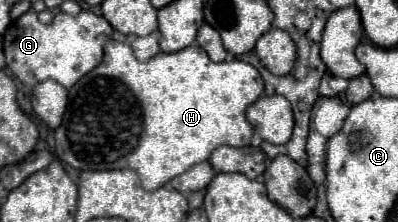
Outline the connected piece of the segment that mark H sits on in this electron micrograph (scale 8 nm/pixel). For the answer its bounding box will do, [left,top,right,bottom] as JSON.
[55,40,263,190]

